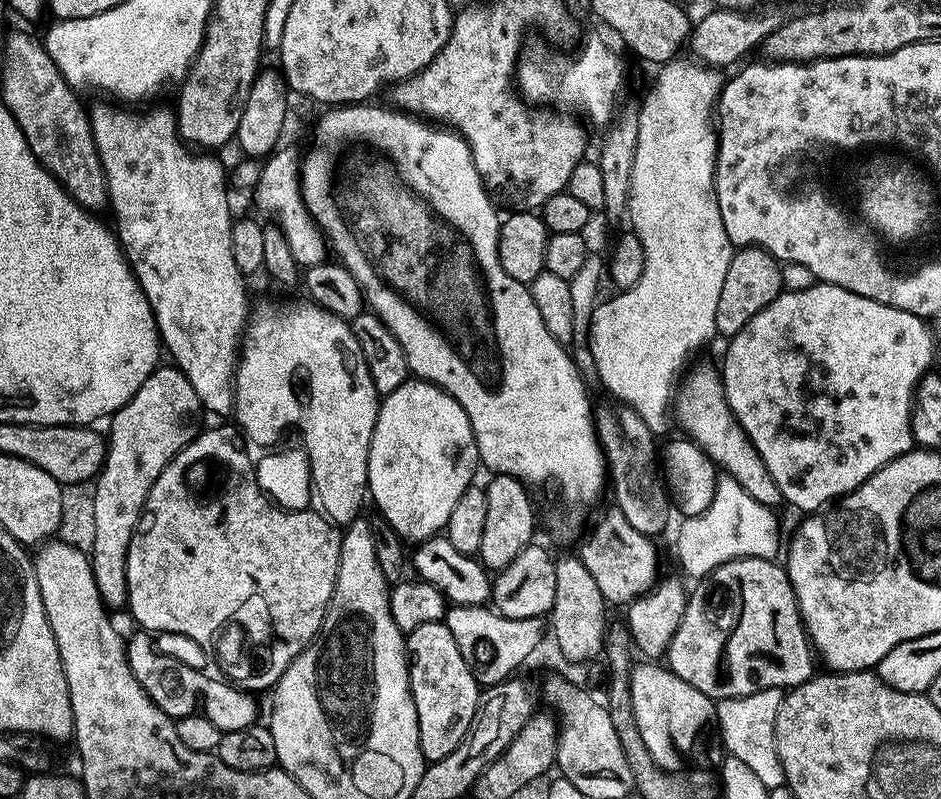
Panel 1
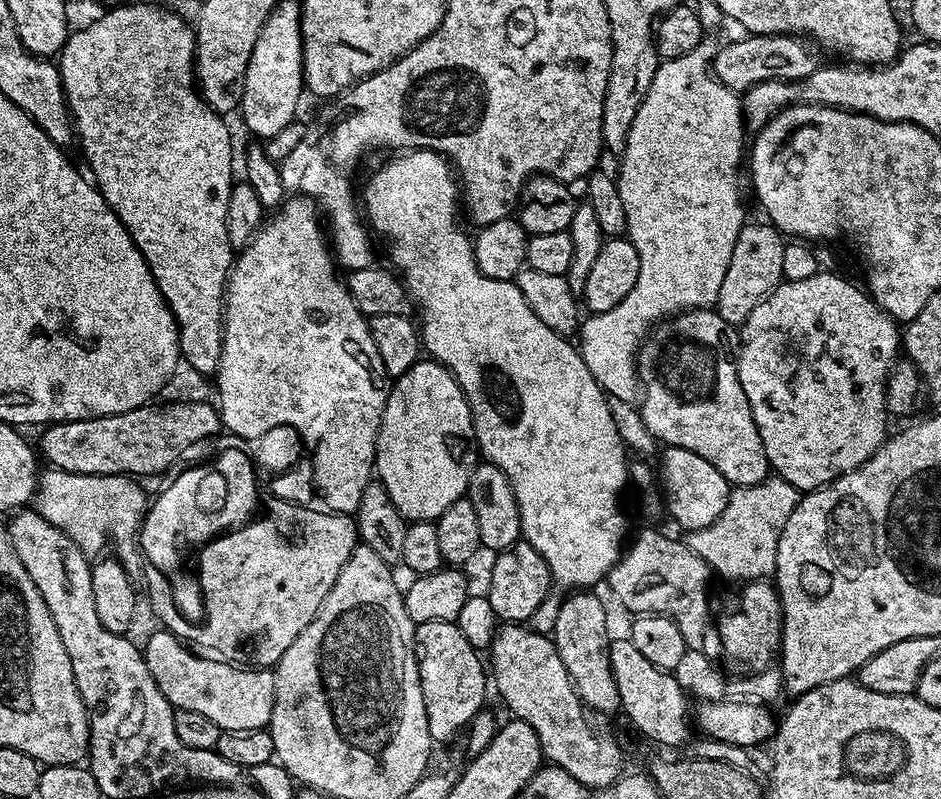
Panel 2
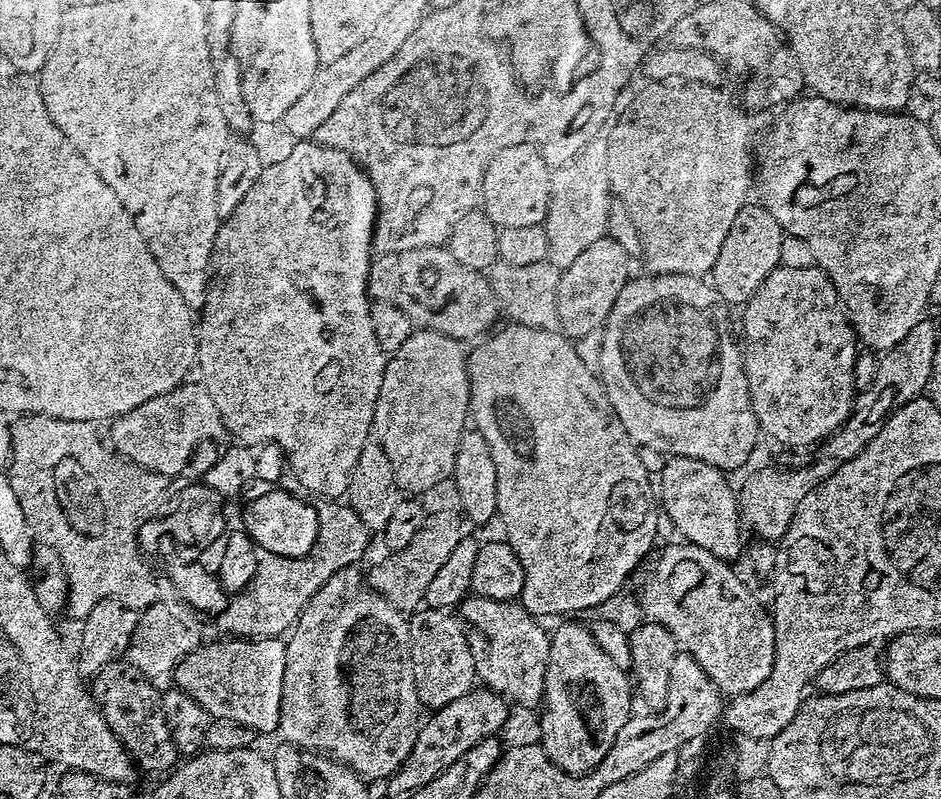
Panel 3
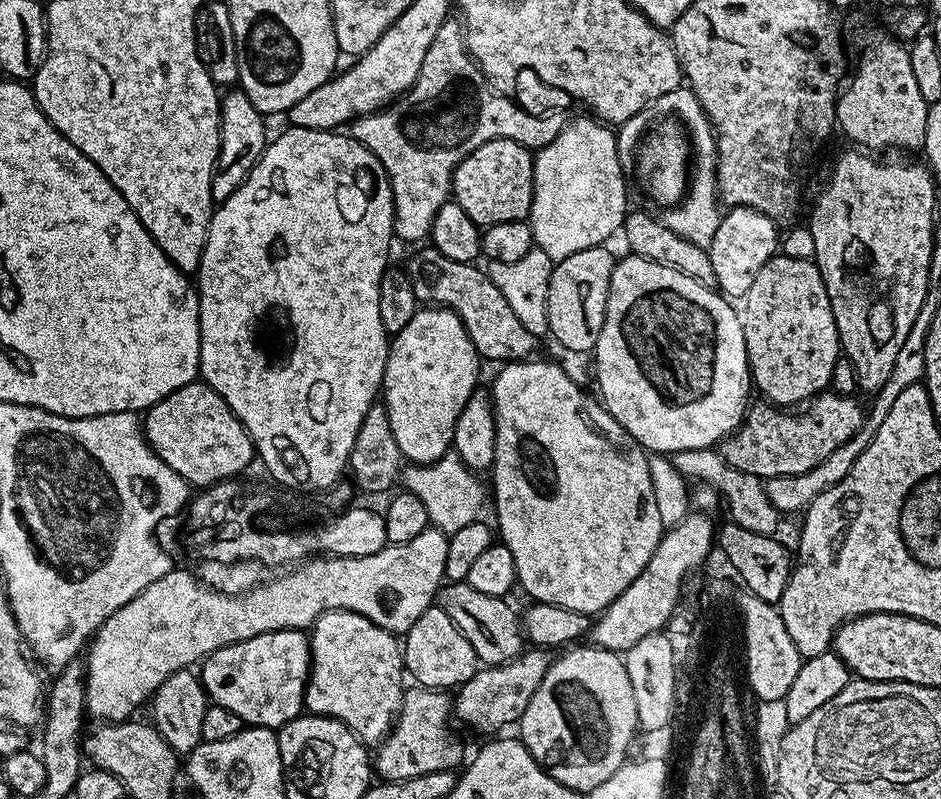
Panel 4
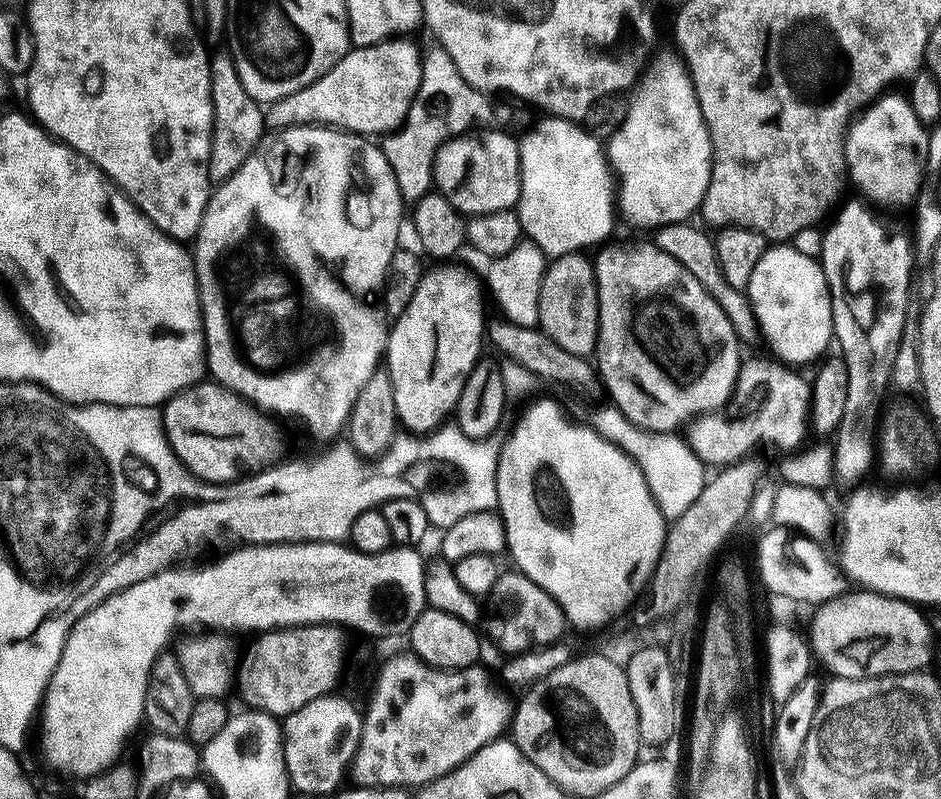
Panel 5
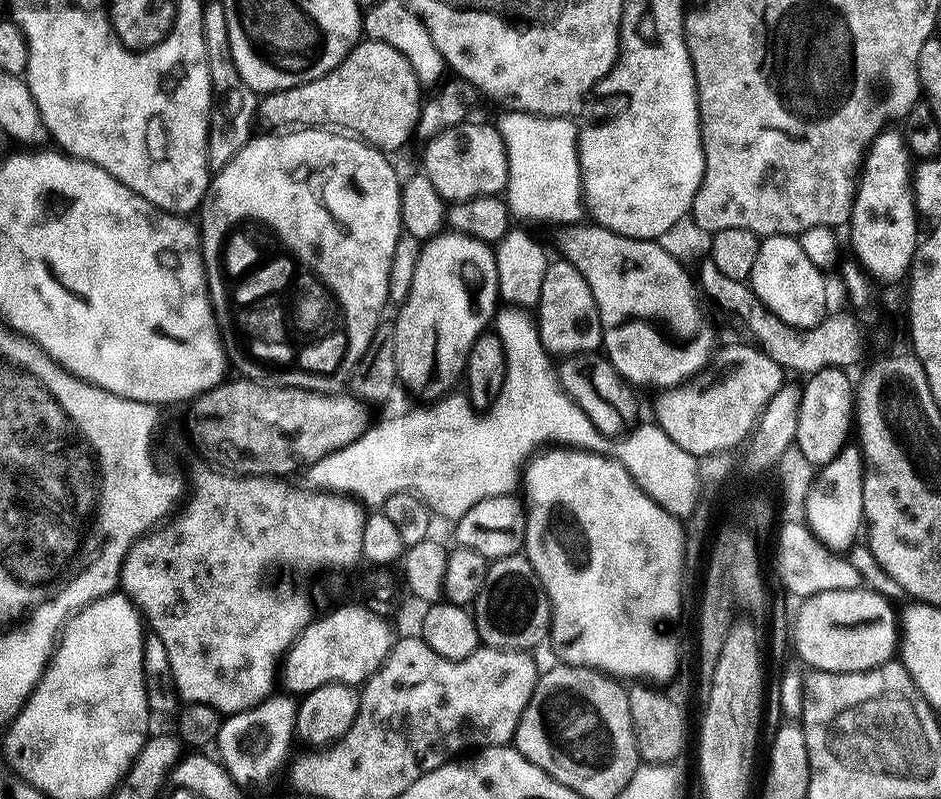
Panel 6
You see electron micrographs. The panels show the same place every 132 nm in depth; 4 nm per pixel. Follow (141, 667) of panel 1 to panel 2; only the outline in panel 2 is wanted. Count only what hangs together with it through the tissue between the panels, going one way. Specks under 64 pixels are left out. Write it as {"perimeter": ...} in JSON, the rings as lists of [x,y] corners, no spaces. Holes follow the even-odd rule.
{"perimeter":[[[159,631],[142,644],[142,651],[154,682],[158,682],[158,690],[162,690],[173,709],[194,710],[194,714],[210,718],[210,722],[220,727],[221,732],[267,729],[271,725],[276,701],[275,671],[237,666],[229,661],[201,654],[185,646],[180,637],[172,632]]]}

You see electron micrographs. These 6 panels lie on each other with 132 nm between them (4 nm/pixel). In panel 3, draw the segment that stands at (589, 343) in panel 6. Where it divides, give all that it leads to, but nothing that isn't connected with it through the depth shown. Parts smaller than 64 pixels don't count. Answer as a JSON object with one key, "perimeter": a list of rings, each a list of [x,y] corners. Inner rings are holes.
{"perimeter":[[[603,236],[598,242],[593,242],[578,258],[560,273],[558,288],[558,314],[560,327],[565,336],[588,336],[591,332],[599,333],[608,321],[614,302],[618,302],[618,294],[622,294],[633,275],[633,257],[618,246],[609,236]]]}

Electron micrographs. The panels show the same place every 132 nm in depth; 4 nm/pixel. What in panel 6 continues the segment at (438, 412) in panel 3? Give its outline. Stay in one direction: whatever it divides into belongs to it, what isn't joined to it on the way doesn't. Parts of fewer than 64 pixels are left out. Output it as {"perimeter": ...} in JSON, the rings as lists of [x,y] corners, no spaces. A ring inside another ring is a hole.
{"perimeter":[[[445,230],[438,236],[433,236],[431,240],[423,241],[420,249],[420,257],[418,258],[418,266],[414,270],[414,282],[410,286],[410,294],[405,298],[404,303],[399,305],[400,312],[394,319],[394,335],[391,339],[392,345],[396,348],[396,374],[401,385],[404,384],[416,396],[421,396],[421,401],[435,402],[442,396],[449,395],[453,391],[452,388],[457,383],[461,383],[464,367],[468,361],[470,354],[470,346],[474,346],[474,338],[478,338],[478,334],[482,334],[493,323],[494,317],[498,311],[498,289],[496,286],[496,253],[489,245],[475,240],[472,236],[467,236],[462,232],[453,232]]]}

